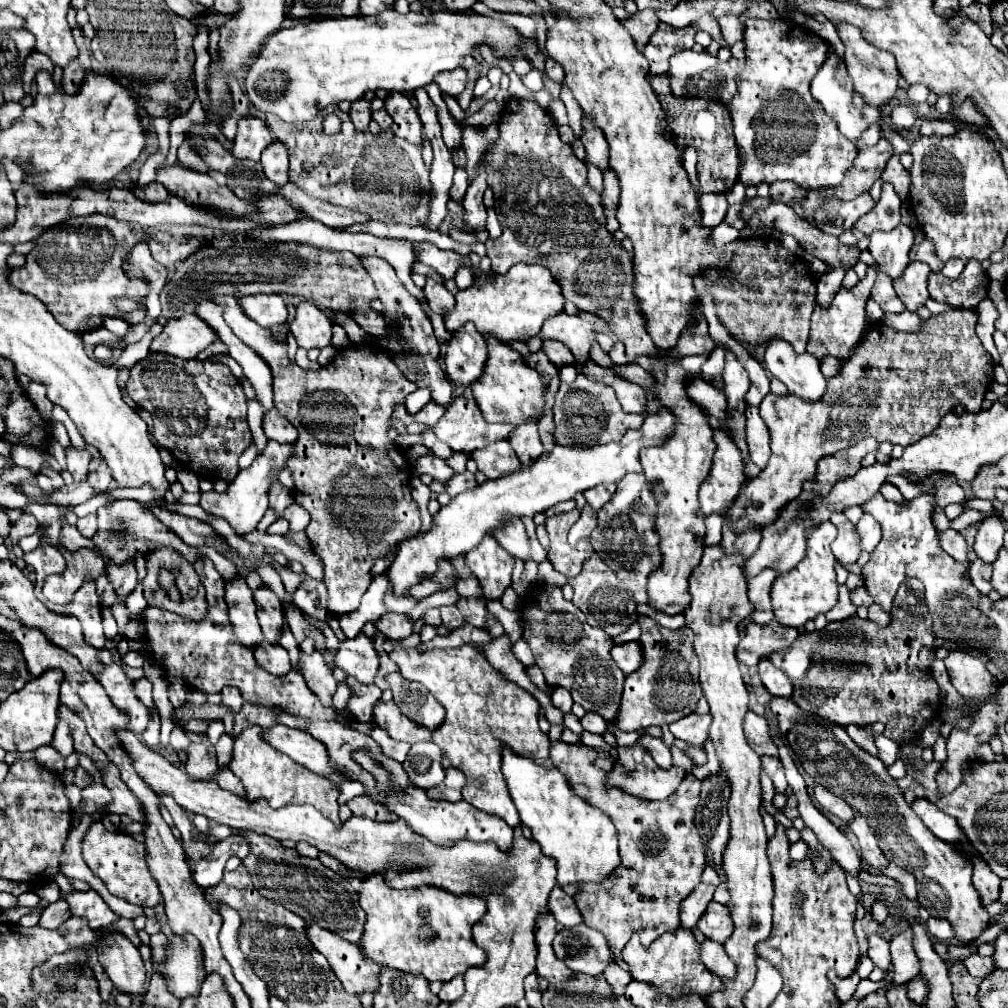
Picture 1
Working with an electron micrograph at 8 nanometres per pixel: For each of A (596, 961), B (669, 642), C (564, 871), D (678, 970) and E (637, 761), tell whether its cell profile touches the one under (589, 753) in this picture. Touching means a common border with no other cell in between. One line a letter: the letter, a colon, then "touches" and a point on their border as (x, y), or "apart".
A: touches (604, 938)
B: apart
C: touches (607, 817)
D: touches (643, 944)
E: touches (638, 795)

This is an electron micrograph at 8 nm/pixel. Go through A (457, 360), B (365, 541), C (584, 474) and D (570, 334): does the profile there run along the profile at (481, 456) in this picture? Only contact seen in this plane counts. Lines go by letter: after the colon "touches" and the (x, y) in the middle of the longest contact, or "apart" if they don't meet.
A: apart
B: apart
C: touches (505, 474)
D: apart

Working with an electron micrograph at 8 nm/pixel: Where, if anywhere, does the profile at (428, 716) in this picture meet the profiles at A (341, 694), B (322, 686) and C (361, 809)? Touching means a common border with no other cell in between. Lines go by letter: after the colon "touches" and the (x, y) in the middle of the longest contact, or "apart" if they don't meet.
A: apart
B: apart
C: apart

